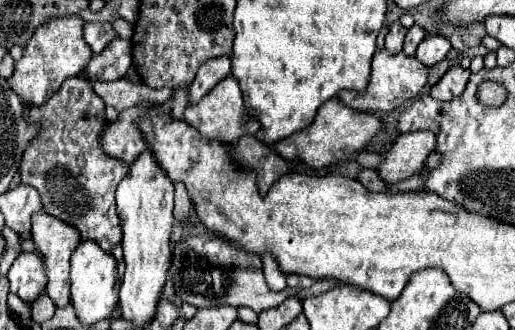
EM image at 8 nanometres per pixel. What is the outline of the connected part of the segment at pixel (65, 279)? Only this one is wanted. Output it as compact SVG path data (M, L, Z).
M37 212L33 216L31 238L33 238L37 250L45 258L45 268L47 268L47 278L49 278L47 280L47 294L49 294L49 298L53 300L53 304L57 308L65 308L71 302L69 300L69 296L71 296L69 294L69 258L75 252L77 244L81 242L81 236L73 226L69 226L69 224L57 220L57 218L53 218L53 216L45 214L45 212Z

